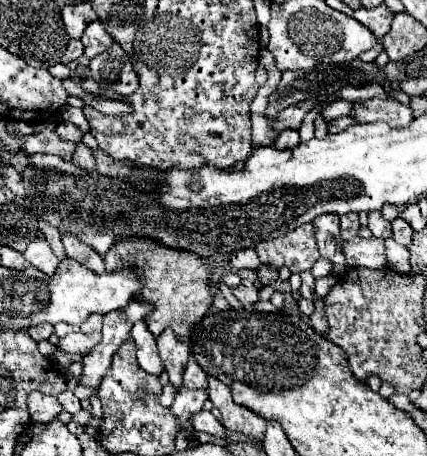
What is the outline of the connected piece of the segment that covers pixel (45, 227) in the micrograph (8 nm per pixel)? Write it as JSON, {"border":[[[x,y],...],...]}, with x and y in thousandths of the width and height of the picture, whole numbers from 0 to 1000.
{"border":[[[94,476],[89,478],[89,493],[94,509],[98,509],[103,522],[112,526],[112,535],[122,539],[126,557],[145,570],[145,566],[155,561],[155,553],[150,553],[150,539],[145,539],[145,531],[141,531],[141,509],[136,509],[131,500],[122,500],[117,491],[108,491]]]}

